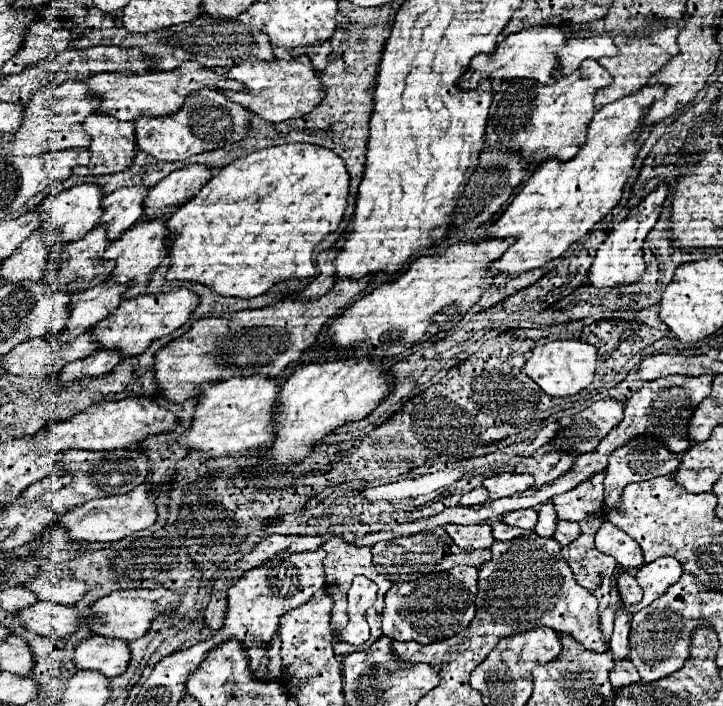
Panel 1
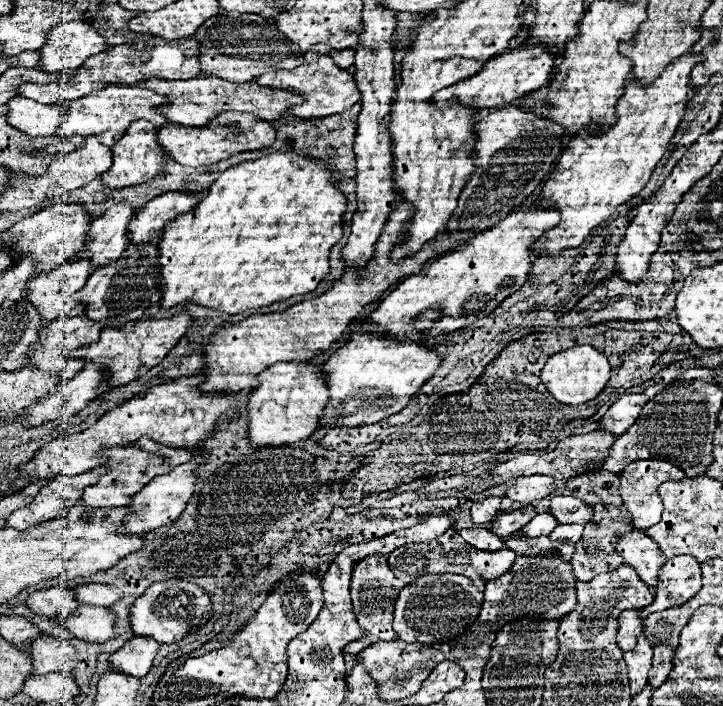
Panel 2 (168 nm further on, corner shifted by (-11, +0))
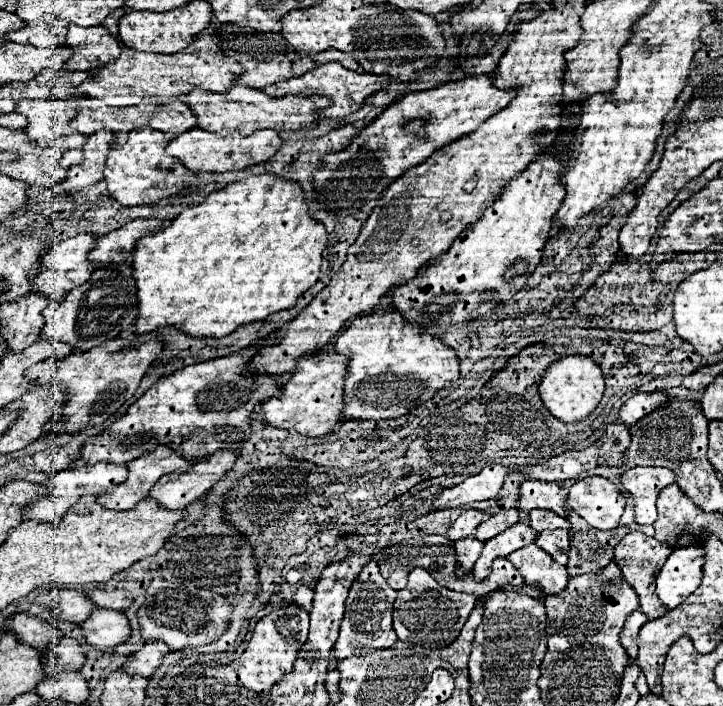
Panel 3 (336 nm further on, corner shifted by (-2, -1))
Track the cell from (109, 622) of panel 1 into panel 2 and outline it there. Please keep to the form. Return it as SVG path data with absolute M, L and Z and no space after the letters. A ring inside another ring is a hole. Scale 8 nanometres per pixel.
M167 579L153 583L131 607L131 625L135 635L151 637L159 643L177 643L189 633L201 629L213 617L213 603L209 593L185 579Z

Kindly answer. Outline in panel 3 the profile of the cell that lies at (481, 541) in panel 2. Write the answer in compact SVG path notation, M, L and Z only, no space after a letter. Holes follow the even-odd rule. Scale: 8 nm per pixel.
M466 536L462 540L456 540L454 542L454 548L456 548L456 554L458 554L458 576L470 572L474 568L474 562L478 560L478 556L482 554L482 548L484 548L484 542L474 538L474 536Z

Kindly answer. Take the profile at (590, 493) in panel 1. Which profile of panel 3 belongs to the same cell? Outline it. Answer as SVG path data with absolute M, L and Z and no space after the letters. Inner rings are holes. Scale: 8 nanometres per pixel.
M536 508L536 510L532 510L530 512L530 526L534 528L534 530L538 530L538 532L542 532L542 530L546 530L546 528L570 528L570 522L566 520L566 518L562 518L562 516L558 516L556 512L550 512L550 510L540 510L540 508Z

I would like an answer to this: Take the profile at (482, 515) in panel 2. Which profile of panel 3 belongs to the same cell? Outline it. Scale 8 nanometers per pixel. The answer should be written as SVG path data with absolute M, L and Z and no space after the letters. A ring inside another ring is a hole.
M474 508L464 510L464 512L460 514L460 518L448 528L446 536L448 536L450 540L460 540L460 538L464 538L464 536L470 536L470 534L474 534L474 530L478 528L478 524L480 524L482 520L484 520L484 512L482 512L482 510L474 510Z

